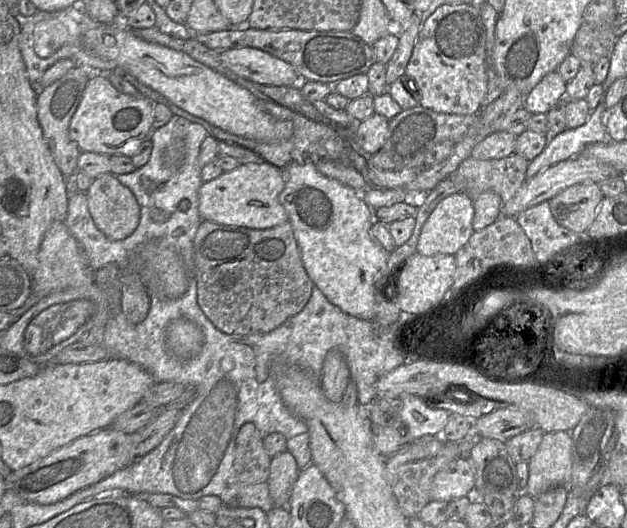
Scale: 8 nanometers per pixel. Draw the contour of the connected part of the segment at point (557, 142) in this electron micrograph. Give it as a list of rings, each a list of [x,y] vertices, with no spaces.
[[[600,101],[593,109],[587,121],[576,128],[565,129],[549,140],[542,152],[529,161],[526,179],[531,179],[540,171],[579,155],[590,144],[605,141],[605,119],[608,110],[605,102]]]

